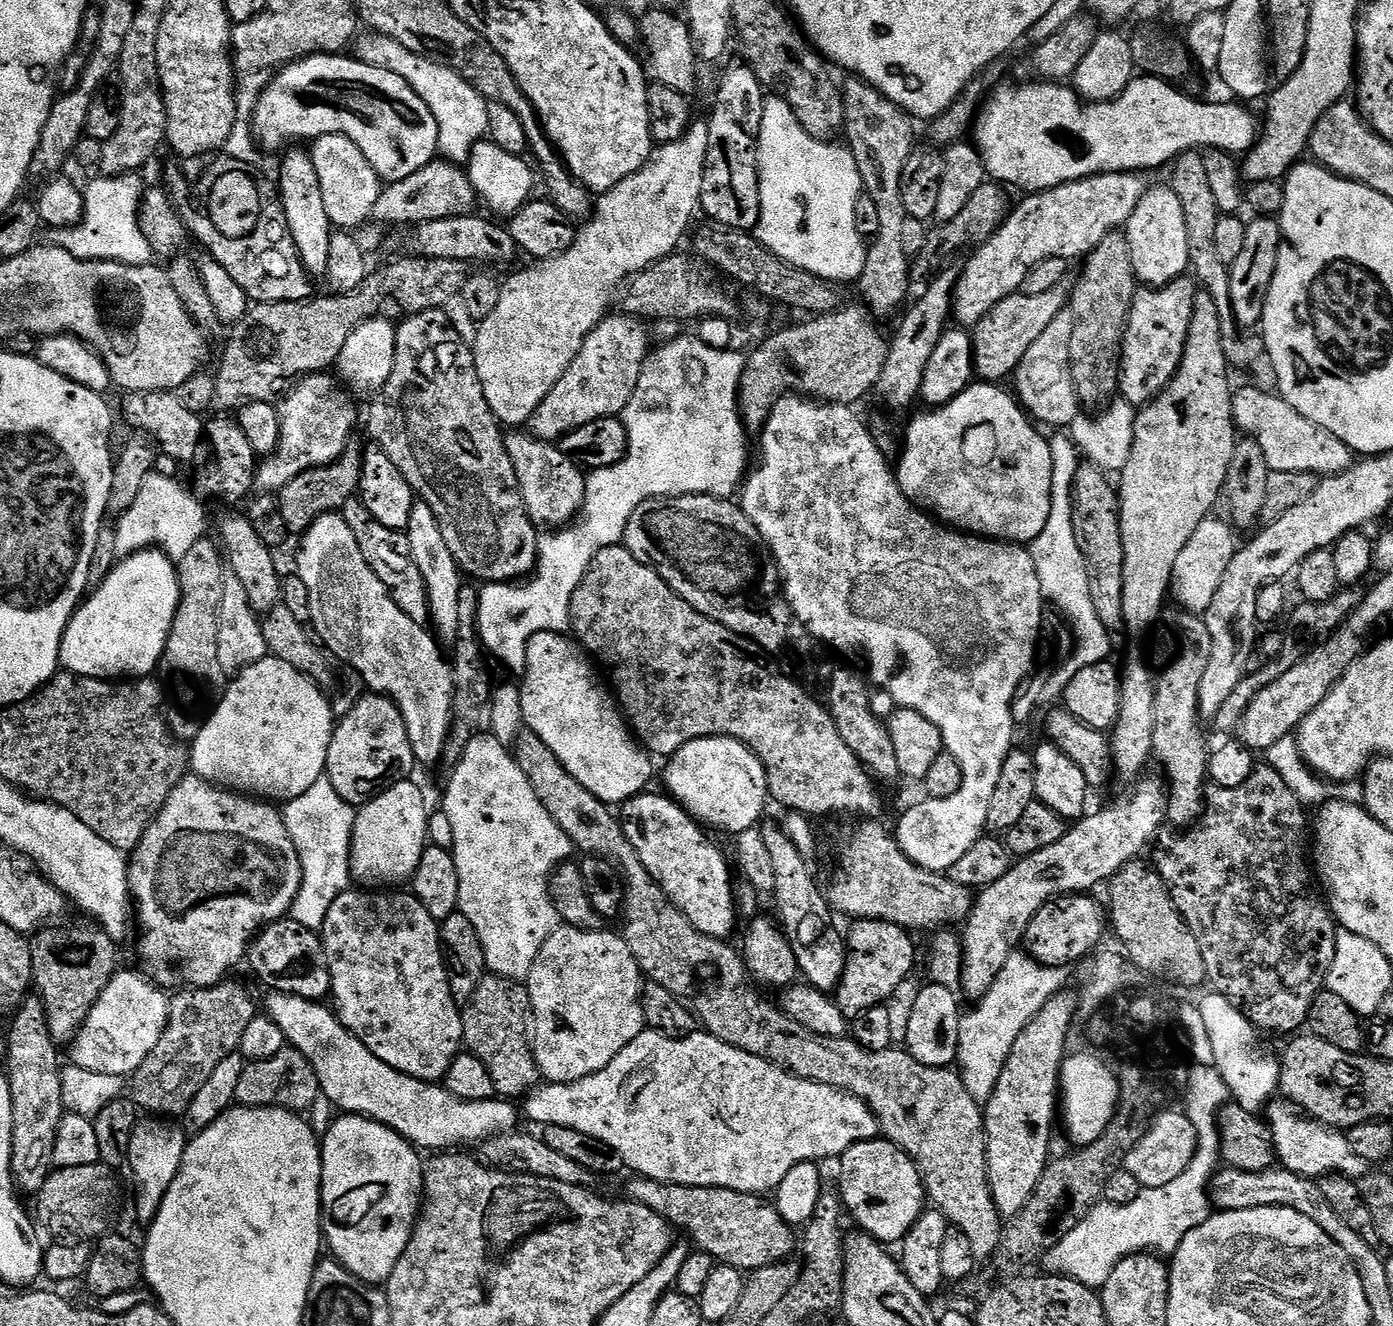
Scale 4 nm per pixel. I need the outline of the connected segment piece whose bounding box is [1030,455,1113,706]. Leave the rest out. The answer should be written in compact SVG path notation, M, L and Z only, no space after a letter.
M1057 455L1052 469L1052 505L1050 506L1050 518L1046 518L1046 526L1042 526L1042 534L1032 541L1030 551L1034 558L1034 570L1038 570L1038 582L1044 592L1044 599L1049 605L1057 604L1059 611L1066 617L1070 625L1070 631L1074 637L1074 647L1067 653L1064 668L1056 668L1043 687L1040 695L1040 705L1055 705L1065 692L1068 678L1071 673L1082 670L1086 666L1103 664L1109 659L1112 652L1113 637L1098 618L1098 612L1094 608L1088 585L1087 570L1083 562L1082 552L1078 548L1074 538L1074 528L1071 526L1071 506L1068 501L1072 491L1072 483L1075 478L1077 465L1068 464L1064 456Z

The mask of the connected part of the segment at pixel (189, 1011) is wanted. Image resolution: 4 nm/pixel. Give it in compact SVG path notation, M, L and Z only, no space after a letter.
M232 978L225 979L213 988L198 988L180 992L171 997L168 1005L168 1025L158 1038L158 1046L146 1057L146 1062L138 1066L138 1070L130 1077L130 1096L136 1101L137 1109L146 1111L156 1118L180 1118L187 1112L190 1102L198 1098L198 1090L206 1086L206 1078L214 1074L218 1062L222 1058L233 1055L242 1042L242 1034L246 1025L254 1022L258 1008L252 1001L252 996L240 984L235 984Z

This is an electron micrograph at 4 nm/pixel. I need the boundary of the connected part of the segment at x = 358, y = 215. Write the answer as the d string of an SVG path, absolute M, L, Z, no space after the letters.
M320 136L311 145L310 155L314 162L314 170L318 170L318 186L322 186L322 203L326 205L326 214L330 218L333 229L336 230L356 230L359 224L369 223L372 220L374 202L378 202L382 191L382 181L380 176L366 162L366 154L350 142L350 138L345 136Z

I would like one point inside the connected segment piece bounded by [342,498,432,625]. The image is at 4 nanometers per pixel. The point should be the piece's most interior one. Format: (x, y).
(388, 553)

